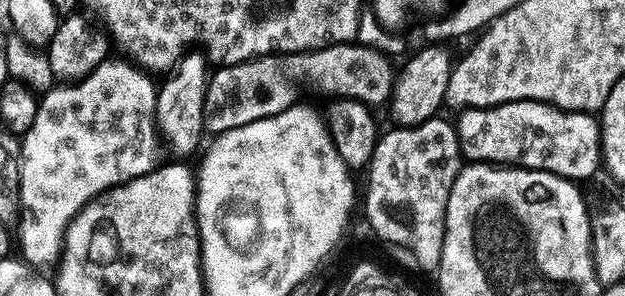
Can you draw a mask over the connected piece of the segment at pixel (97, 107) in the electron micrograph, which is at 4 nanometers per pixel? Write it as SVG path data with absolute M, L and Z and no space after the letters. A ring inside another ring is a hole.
M121 58L113 59L106 59L82 80L62 83L44 93L37 105L35 122L31 122L31 126L20 137L21 218L17 240L19 248L21 244L20 255L25 263L38 270L52 269L58 263L65 227L88 200L100 192L106 192L108 188L146 176L158 167L159 129L155 123L158 85L150 73L136 64Z

